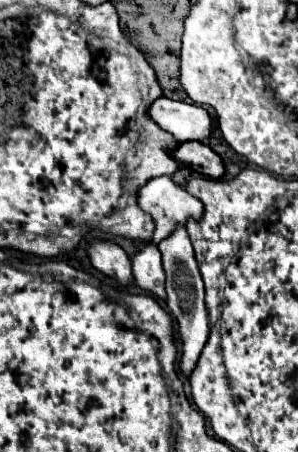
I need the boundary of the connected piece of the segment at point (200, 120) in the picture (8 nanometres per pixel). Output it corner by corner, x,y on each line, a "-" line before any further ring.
158,98
150,108
152,120
170,132
178,142
204,142
212,132
210,114
202,106

